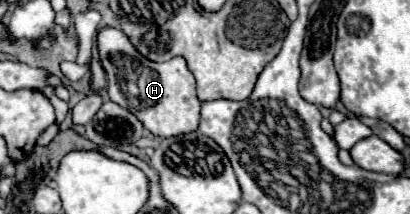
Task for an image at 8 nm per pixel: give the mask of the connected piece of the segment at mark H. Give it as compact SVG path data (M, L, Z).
M103 27L97 31L97 51L109 77L109 97L123 105L125 93L127 109L145 125L145 129L161 139L197 131L201 101L197 99L195 77L187 69L187 61L183 57L153 63L147 57L141 57L129 37L125 37L125 33L117 27Z

